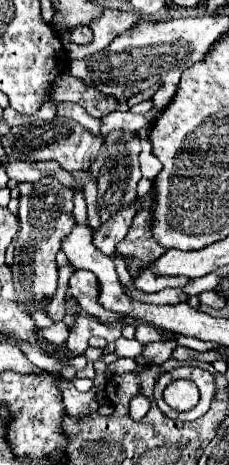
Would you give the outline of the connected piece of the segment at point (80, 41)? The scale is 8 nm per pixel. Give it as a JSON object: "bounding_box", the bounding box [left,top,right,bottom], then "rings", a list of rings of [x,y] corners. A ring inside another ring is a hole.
{"bounding_box":[71,25,91,45],"rings":[[[83,25],[83,27],[77,27],[77,29],[73,29],[73,33],[71,33],[71,43],[75,43],[75,45],[85,45],[85,43],[91,43],[91,33],[89,33],[89,29]]]}

